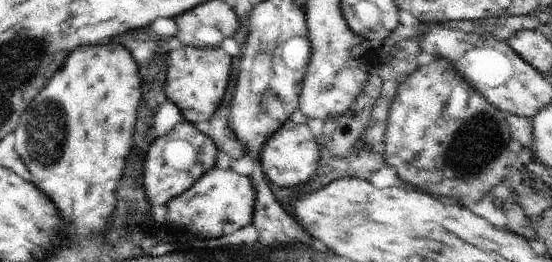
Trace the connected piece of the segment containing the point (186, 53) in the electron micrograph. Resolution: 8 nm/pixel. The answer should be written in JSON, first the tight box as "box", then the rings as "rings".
{"box":[166,45,233,125],"rings":[[[185,45],[169,52],[167,62],[168,78],[166,83],[167,98],[176,103],[186,121],[193,125],[210,120],[218,110],[230,80],[230,64],[233,58],[222,48],[198,48]]]}

